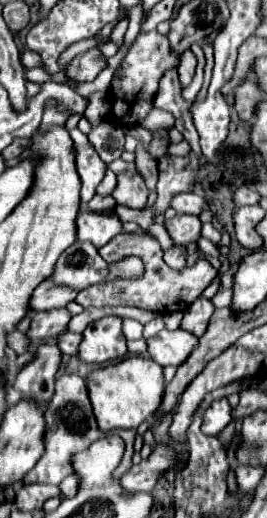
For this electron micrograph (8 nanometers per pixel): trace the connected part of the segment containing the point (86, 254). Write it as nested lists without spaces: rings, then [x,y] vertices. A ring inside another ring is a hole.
[[[75,241],[57,261],[53,281],[59,285],[69,285],[77,291],[103,283],[117,277],[141,277],[143,273],[143,261],[131,259],[131,271],[109,271],[109,263],[105,263],[97,251],[95,245],[89,245],[87,241]]]

